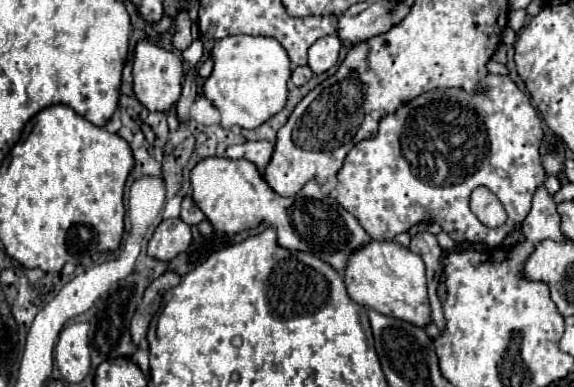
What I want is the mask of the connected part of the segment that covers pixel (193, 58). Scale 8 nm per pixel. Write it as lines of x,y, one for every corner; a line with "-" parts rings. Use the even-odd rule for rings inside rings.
194,40
192,46
182,52
182,58
184,58
188,64
196,66
196,64
200,62
200,58
202,58
202,42
200,42
200,40

